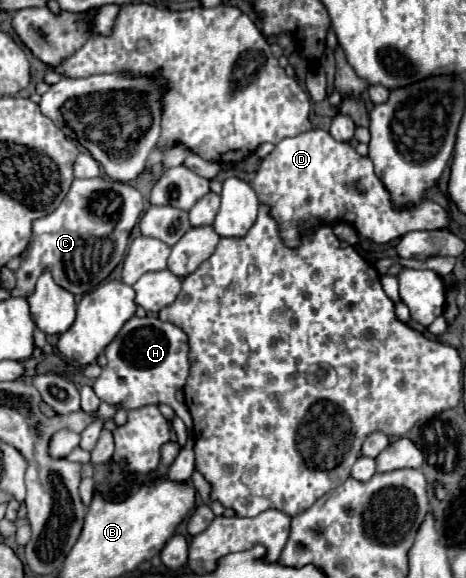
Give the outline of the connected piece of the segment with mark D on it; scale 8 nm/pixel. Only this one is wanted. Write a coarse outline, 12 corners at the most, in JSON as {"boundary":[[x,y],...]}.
{"boundary":[[326,130],[284,138],[252,180],[288,246],[300,220],[386,244],[442,230],[446,208],[394,210],[372,160]]}

